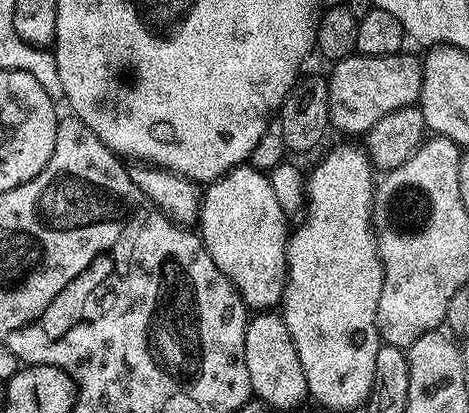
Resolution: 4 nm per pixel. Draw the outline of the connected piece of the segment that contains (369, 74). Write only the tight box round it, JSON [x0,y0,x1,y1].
[328,54,422,137]

